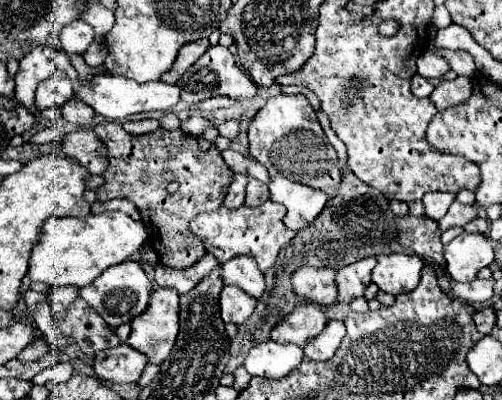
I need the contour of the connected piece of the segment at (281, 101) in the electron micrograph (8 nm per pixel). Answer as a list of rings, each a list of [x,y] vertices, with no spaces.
[[[277,95],[269,99],[249,125],[251,157],[267,167],[269,177],[283,175],[313,189],[337,189],[341,185],[339,157],[327,141],[317,115],[303,95]]]

